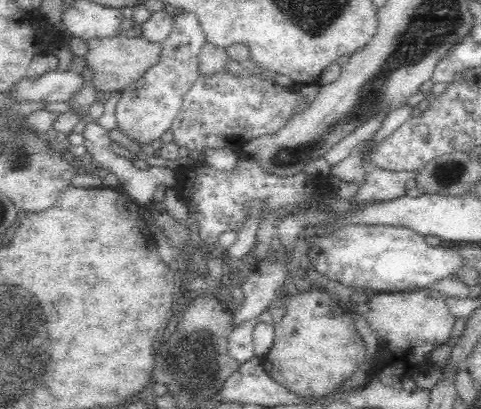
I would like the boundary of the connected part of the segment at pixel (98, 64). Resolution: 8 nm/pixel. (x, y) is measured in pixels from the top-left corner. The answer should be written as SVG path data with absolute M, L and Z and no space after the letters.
M122 32L112 37L93 38L85 43L88 47L85 61L95 73L91 84L107 95L122 91L128 84L143 76L151 66L155 66L161 58L161 43L151 42L141 34L128 38L127 34Z

